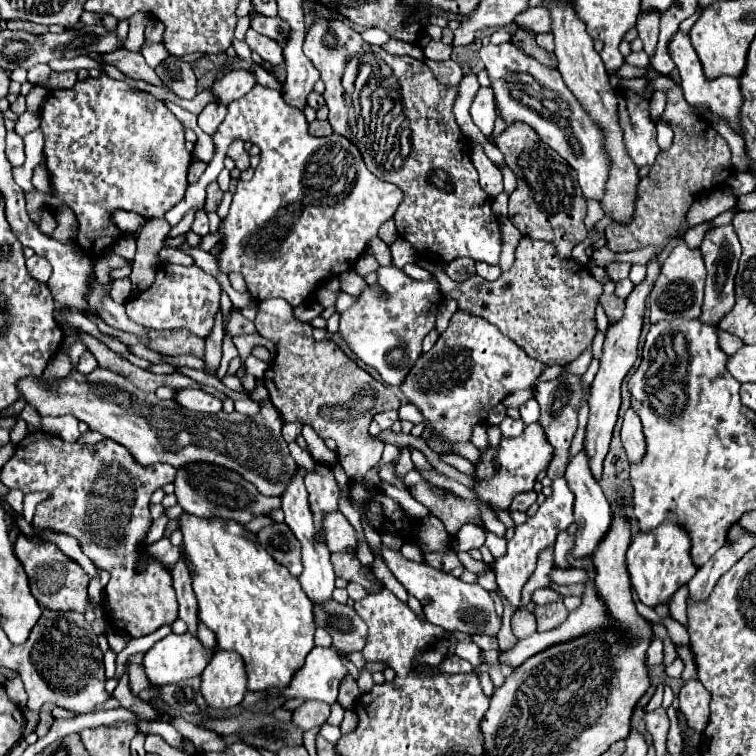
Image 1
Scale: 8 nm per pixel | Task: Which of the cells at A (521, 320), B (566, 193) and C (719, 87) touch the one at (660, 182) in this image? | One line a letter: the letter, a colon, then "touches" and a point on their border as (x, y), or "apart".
A: apart
B: apart
C: touches (684, 96)

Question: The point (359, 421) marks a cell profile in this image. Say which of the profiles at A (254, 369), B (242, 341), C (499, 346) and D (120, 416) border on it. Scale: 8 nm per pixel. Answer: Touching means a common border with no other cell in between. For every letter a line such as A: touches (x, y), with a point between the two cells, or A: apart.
A: touches (264, 373)
B: touches (269, 341)
C: touches (418, 410)
D: touches (276, 410)

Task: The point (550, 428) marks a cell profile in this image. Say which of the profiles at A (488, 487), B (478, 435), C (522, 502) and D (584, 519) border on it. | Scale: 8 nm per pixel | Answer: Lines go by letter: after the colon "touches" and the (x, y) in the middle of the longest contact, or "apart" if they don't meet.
A: touches (548, 442)
B: apart
C: apart
D: touches (566, 467)

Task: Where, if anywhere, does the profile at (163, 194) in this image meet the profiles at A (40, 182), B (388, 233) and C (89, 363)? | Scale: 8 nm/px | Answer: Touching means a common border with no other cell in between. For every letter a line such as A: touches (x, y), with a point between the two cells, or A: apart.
A: touches (50, 186)
B: apart
C: apart

